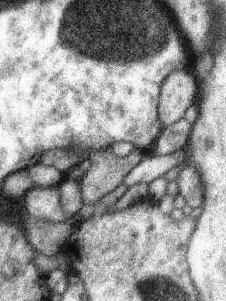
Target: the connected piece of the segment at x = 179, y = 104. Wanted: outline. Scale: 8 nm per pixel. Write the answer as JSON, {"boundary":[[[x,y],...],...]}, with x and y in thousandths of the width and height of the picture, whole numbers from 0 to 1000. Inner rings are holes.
{"boundary":[[[796,226],[761,239],[717,279],[699,389],[721,422],[814,392],[819,369],[863,339],[881,289],[845,236]]]}

